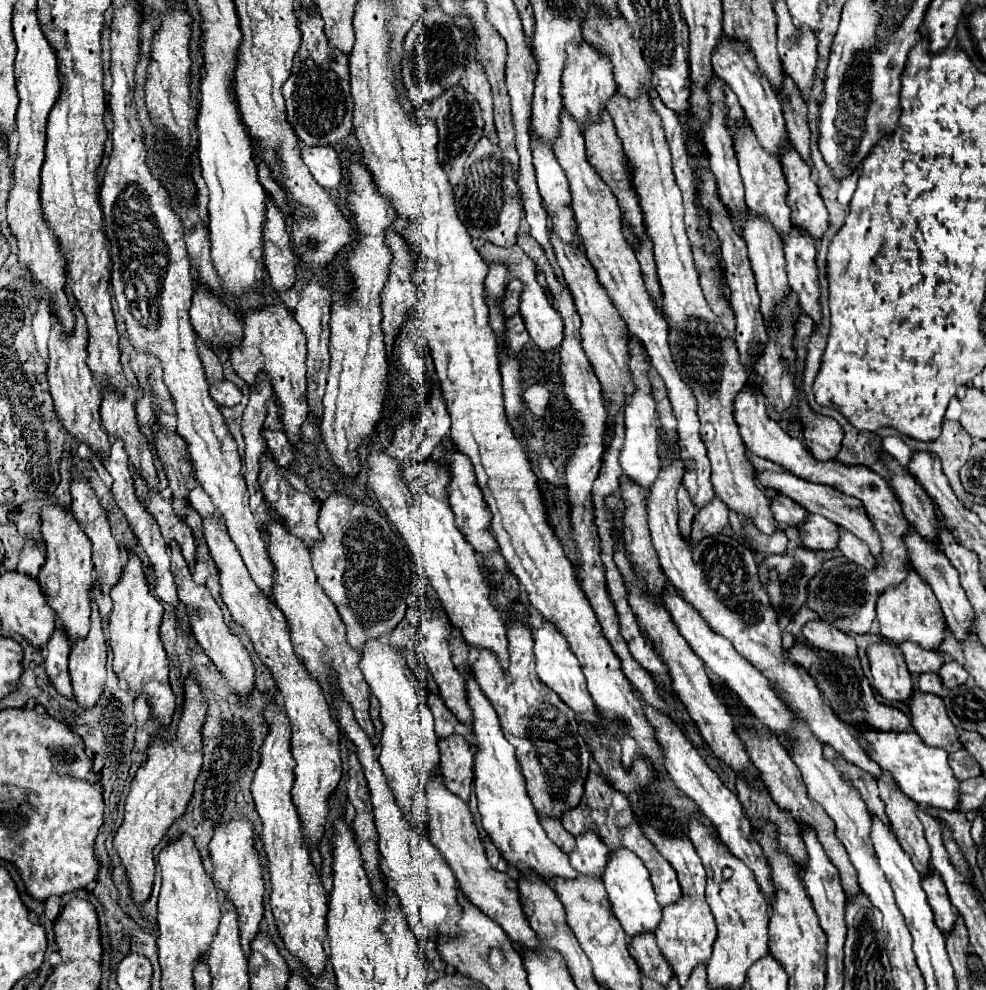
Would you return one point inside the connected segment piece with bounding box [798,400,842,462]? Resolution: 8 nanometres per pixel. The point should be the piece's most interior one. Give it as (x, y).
(822, 435)

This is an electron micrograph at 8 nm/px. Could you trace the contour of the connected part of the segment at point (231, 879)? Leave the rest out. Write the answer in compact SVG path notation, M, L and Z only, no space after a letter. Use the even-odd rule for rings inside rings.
M236 818L220 828L216 828L214 838L208 844L210 858L214 864L212 880L216 888L222 892L222 896L234 904L238 912L238 928L240 928L240 944L246 952L246 958L250 956L250 944L258 934L260 922L262 922L262 896L264 896L264 880L262 880L262 866L258 852L254 848L254 832L252 824L244 818Z

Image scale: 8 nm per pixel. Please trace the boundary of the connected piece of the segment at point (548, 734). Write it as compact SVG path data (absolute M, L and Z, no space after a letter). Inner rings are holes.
M520 620L508 624L508 640L508 674L502 672L496 656L490 650L478 650L478 656L472 664L472 672L480 690L486 694L500 718L504 738L516 748L516 758L522 766L528 784L528 796L532 798L538 816L550 814L562 820L566 808L576 808L582 800L584 782L590 766L588 744L584 738L580 738L574 712L538 680L534 672L534 640L528 624L520 624Z

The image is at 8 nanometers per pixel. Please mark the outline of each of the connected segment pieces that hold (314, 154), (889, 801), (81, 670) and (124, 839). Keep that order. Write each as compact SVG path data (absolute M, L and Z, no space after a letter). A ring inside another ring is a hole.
M302 146L302 162L322 188L336 188L342 182L338 154L332 146Z
M882 772L882 780L878 780L880 798L886 804L886 814L890 818L890 826L894 836L898 838L902 850L914 862L914 868L924 876L930 874L930 848L924 838L924 828L916 816L914 800L906 798L896 786L890 772Z
M94 602L92 628L84 640L78 640L70 652L68 664L74 700L82 708L96 706L106 688L106 640L102 634L102 618Z
M194 680L186 682L186 700L184 712L178 724L176 738L168 744L154 740L148 750L148 762L138 768L136 778L132 780L130 794L124 806L124 822L118 828L112 846L120 856L120 862L126 872L130 886L130 898L136 906L144 904L152 892L154 882L154 848L164 838L168 828L182 818L186 804L194 792L194 782L202 766L202 724L204 724L206 704L202 700L202 690Z

